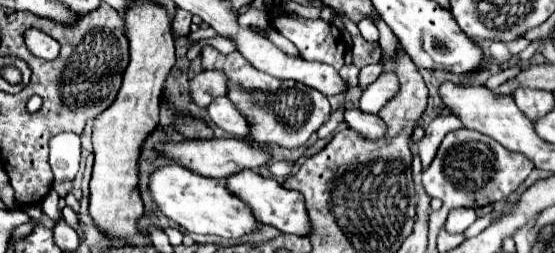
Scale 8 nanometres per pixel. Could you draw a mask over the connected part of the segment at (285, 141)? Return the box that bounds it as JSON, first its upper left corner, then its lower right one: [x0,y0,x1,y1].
[200,47,330,147]

